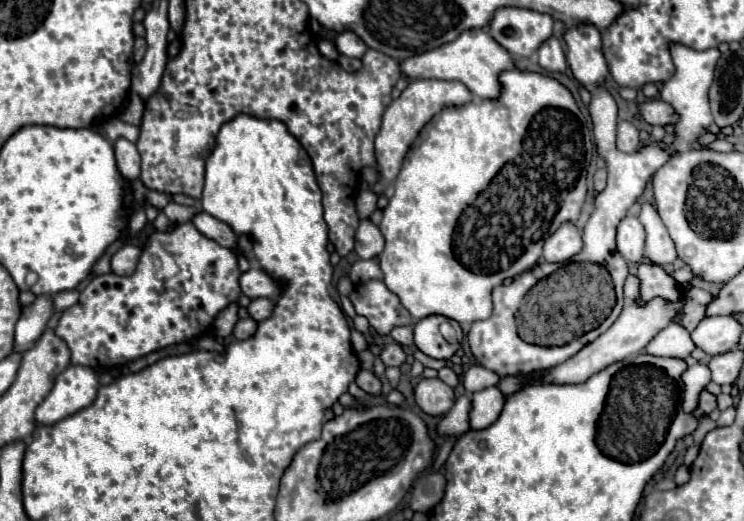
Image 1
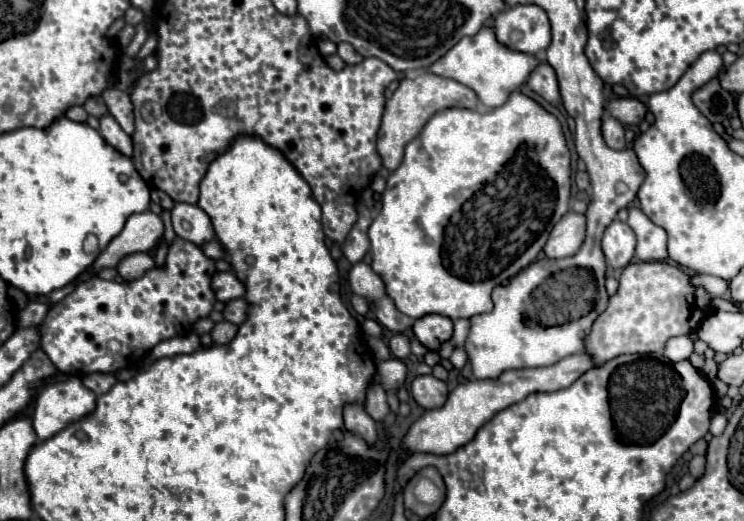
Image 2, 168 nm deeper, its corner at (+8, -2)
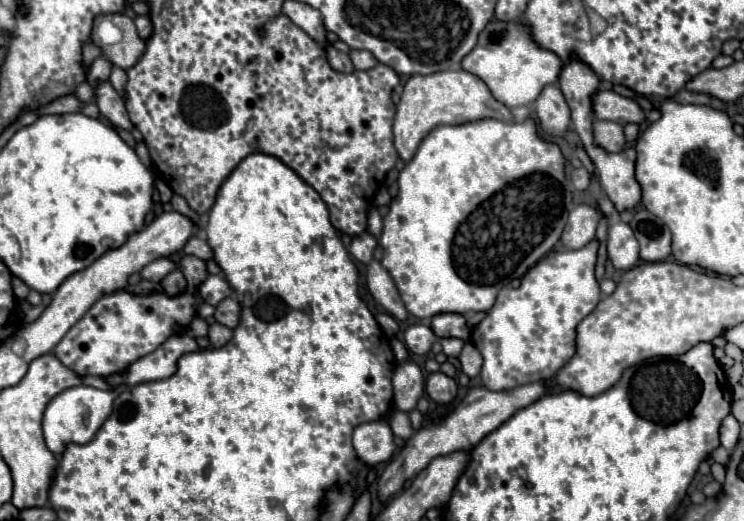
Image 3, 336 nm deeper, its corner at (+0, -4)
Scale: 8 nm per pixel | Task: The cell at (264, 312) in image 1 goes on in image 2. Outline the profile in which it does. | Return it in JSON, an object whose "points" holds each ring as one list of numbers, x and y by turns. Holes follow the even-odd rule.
{"points":[[245,299,229,301,225,311,223,311,223,315,225,315,227,321,231,321,235,325,241,325,245,321,245,317,247,317,247,301]]}

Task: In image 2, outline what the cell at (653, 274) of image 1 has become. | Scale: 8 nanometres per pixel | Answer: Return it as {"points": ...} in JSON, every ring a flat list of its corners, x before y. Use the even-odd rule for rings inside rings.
{"points":[[661,261,629,263,619,277,619,291,609,299,609,307,593,323,587,337,587,351,601,365,623,353,657,353,673,335,691,333,711,311,711,297,705,289,693,287,689,275,679,267]]}

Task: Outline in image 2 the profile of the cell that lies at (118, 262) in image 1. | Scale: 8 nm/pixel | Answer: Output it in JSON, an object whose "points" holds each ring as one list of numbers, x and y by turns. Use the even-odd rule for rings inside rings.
{"points":[[133,253,133,255,127,255,119,261,117,271,125,281,133,281,133,279,139,279,153,265,155,263,153,263,153,257,149,253]]}

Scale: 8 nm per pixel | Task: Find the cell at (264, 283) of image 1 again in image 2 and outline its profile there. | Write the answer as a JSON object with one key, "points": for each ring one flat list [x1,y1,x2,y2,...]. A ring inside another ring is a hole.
{"points":[[233,271,227,273,217,273,213,277,213,291,219,301,231,301,245,297,245,285,239,281,239,277]]}

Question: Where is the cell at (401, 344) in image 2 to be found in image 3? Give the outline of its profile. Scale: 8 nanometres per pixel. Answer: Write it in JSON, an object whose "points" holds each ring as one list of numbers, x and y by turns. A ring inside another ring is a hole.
{"points":[[415,323,405,331,405,345,409,353,415,353,415,355,425,355,431,349,435,339,437,335,433,335,433,329,423,323]]}

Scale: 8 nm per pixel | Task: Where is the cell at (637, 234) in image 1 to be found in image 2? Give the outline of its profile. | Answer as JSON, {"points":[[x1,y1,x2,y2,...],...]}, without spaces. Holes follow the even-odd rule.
{"points":[[615,219,603,235,603,253,605,259,611,267,615,269,623,269,625,265,629,265,635,257,635,237,633,237,633,229,629,229,627,223,621,223,619,219]]}

